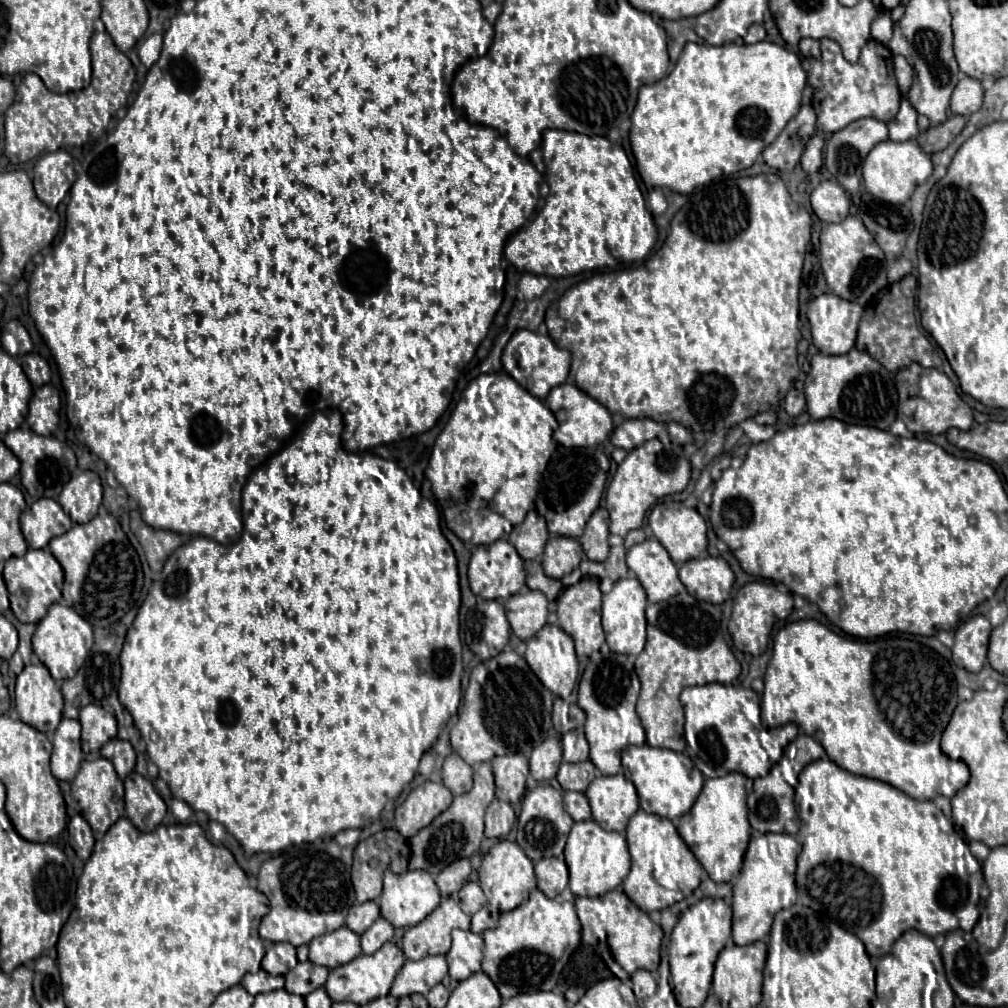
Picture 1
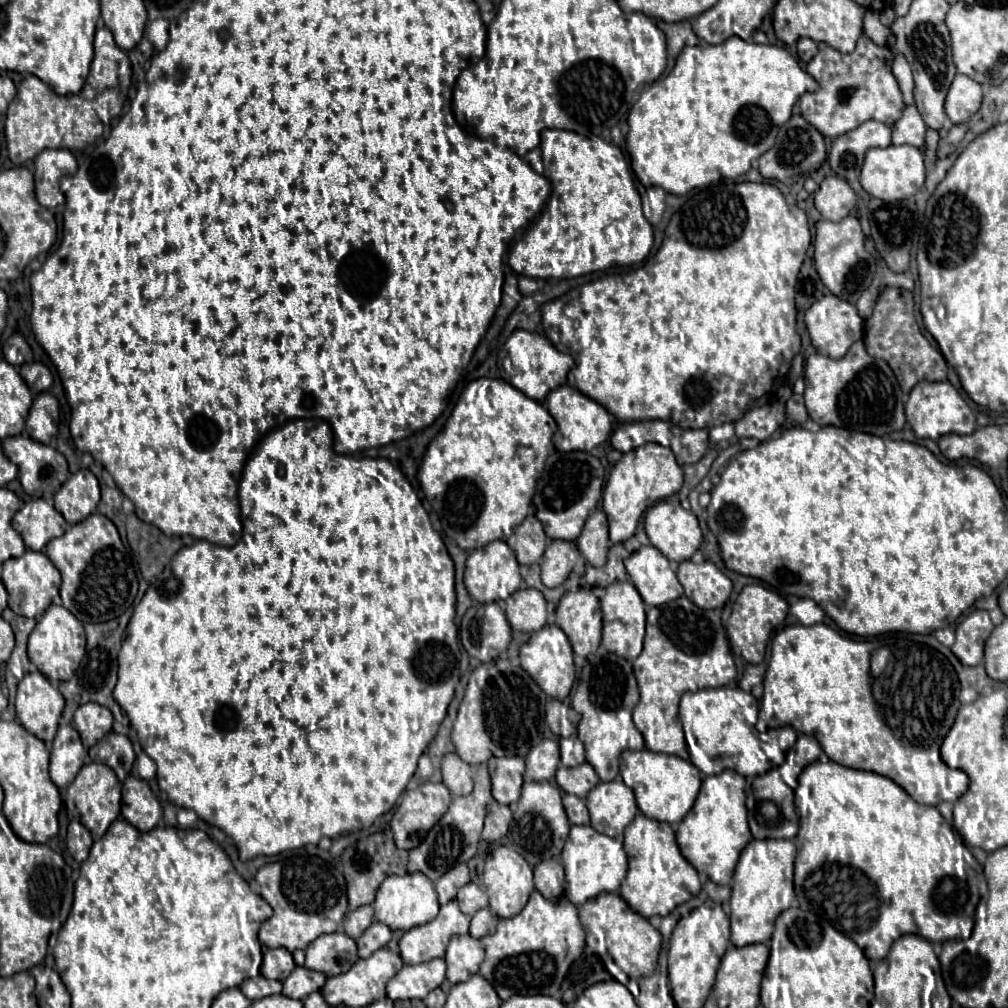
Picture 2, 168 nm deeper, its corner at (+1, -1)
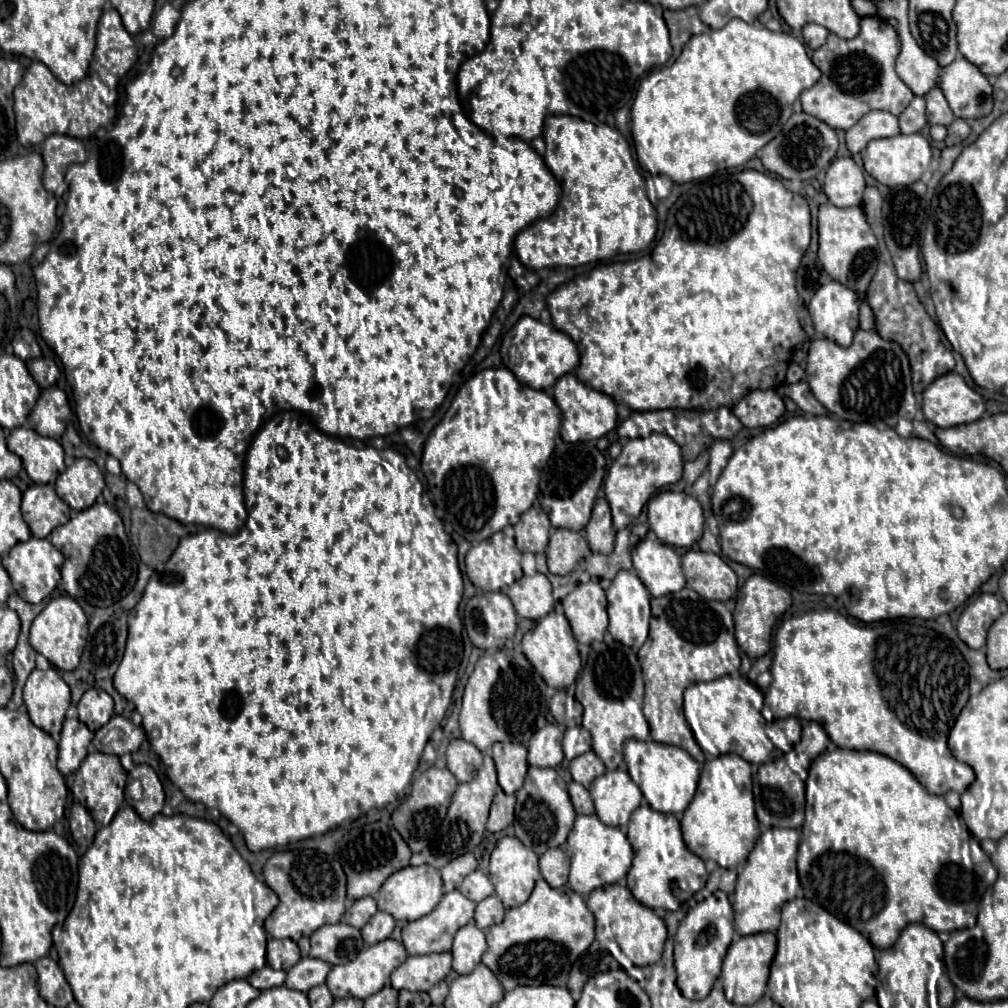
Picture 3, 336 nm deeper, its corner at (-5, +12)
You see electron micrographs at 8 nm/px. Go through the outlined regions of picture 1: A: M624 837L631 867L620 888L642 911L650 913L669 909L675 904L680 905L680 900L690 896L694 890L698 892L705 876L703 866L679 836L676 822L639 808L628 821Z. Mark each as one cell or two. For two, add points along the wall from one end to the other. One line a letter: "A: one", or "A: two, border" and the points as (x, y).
A: one

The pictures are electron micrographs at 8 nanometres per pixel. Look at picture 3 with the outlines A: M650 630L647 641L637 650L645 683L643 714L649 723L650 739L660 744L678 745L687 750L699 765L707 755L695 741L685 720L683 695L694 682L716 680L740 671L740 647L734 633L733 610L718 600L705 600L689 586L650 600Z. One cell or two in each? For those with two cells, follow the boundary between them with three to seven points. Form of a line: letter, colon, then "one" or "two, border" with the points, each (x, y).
A: one

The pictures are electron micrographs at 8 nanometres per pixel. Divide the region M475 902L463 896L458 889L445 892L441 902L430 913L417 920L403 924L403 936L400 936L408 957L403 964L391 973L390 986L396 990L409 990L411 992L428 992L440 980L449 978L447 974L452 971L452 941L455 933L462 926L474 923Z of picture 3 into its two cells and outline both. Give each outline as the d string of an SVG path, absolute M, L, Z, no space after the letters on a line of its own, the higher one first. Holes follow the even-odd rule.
M460 890L445 892L439 905L430 914L403 924L405 928L403 928L403 936L400 936L400 940L402 940L408 955L450 952L457 930L466 924L474 923L475 907L475 902L463 896Z
M450 952L408 955L403 964L391 973L390 986L398 991L428 992L440 980L449 978L447 974L453 974Z

